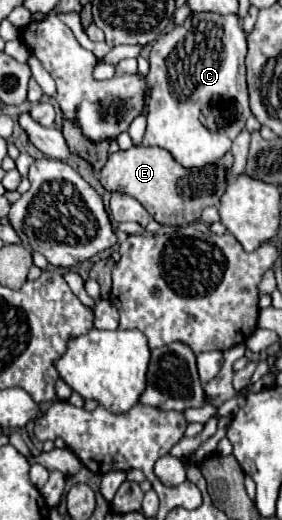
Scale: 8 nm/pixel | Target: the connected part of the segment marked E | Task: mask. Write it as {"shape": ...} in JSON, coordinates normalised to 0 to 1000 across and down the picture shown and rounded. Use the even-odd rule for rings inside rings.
{"shape":[[[465,281],[457,288],[422,288],[379,304],[351,331],[351,346],[387,369],[443,369],[493,385],[564,431],[642,435],[699,427],[734,396],[762,396],[784,385],[805,362],[805,331],[819,327],[819,315],[826,296],[805,292],[762,315],[649,323],[585,285]]]}

